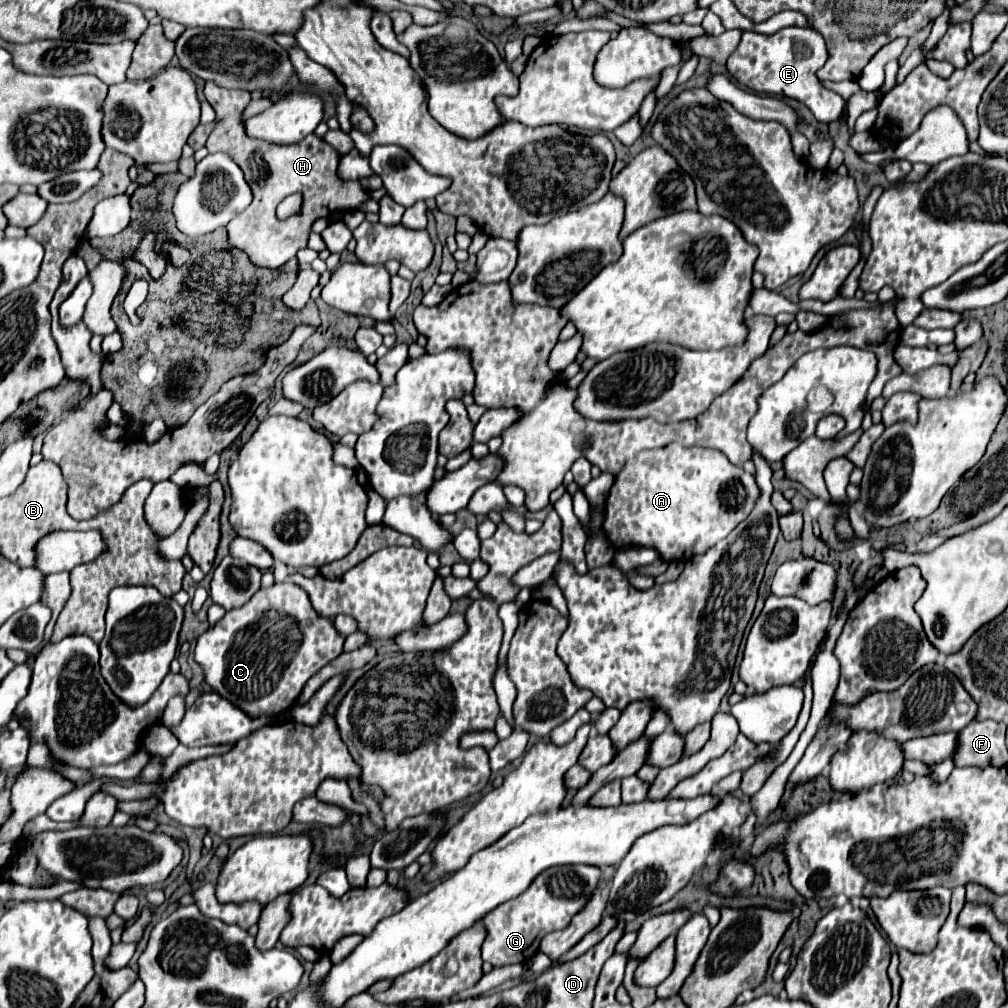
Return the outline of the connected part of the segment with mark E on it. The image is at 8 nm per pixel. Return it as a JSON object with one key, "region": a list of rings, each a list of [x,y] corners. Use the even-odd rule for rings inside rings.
{"region":[[[786,27],[772,35],[746,31],[736,51],[728,57],[728,73],[736,77],[738,83],[754,89],[756,93],[792,97],[804,103],[818,121],[830,123],[840,117],[846,101],[838,93],[822,87],[814,75],[818,67],[826,63],[826,59],[828,55],[824,39],[810,27]]]}

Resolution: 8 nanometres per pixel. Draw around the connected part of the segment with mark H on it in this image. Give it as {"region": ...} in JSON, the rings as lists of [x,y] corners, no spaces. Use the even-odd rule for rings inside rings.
{"region":[[[208,81],[204,93],[218,117],[218,125],[208,137],[206,147],[210,153],[218,153],[218,151],[230,153],[234,163],[238,163],[238,167],[244,171],[246,183],[250,185],[254,195],[248,209],[244,209],[238,217],[234,217],[228,223],[226,227],[228,243],[234,245],[236,249],[246,251],[246,255],[256,267],[268,267],[268,269],[282,267],[286,261],[290,261],[296,255],[300,247],[306,247],[308,233],[314,219],[328,217],[334,211],[352,211],[362,201],[368,199],[368,193],[360,187],[358,181],[342,181],[336,175],[340,155],[324,139],[310,135],[296,145],[266,145],[264,141],[254,141],[246,137],[240,119],[240,113],[250,101],[248,91],[222,89],[212,81]],[[296,191],[302,191],[304,195],[302,215],[296,215],[286,221],[278,221],[276,217],[278,203]]]}

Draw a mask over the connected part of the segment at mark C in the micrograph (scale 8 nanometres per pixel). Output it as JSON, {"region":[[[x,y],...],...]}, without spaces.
{"region":[[[284,581],[268,589],[260,589],[246,605],[230,609],[212,629],[198,637],[194,657],[204,669],[206,683],[222,697],[254,717],[260,717],[262,713],[274,713],[276,717],[296,703],[302,687],[314,673],[318,673],[326,663],[342,653],[344,637],[334,631],[336,629],[330,619],[316,615],[306,591],[290,581]]]}

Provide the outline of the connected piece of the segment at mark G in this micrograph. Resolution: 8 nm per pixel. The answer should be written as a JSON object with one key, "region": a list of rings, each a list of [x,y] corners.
{"region":[[[564,865],[540,873],[530,889],[498,905],[494,911],[490,911],[490,915],[484,917],[488,935],[482,945],[482,959],[494,967],[530,961],[538,953],[542,937],[552,931],[566,929],[572,917],[586,907],[600,883],[600,875],[602,871],[592,865]]]}

